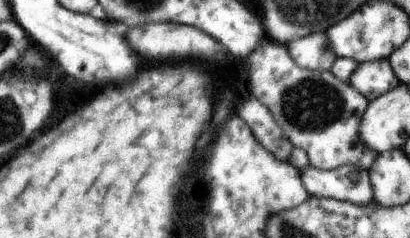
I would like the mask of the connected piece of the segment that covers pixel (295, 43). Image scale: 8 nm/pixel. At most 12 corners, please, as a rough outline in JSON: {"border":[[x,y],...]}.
{"border":[[325,32],[286,47],[302,69],[328,71],[338,59]]}

